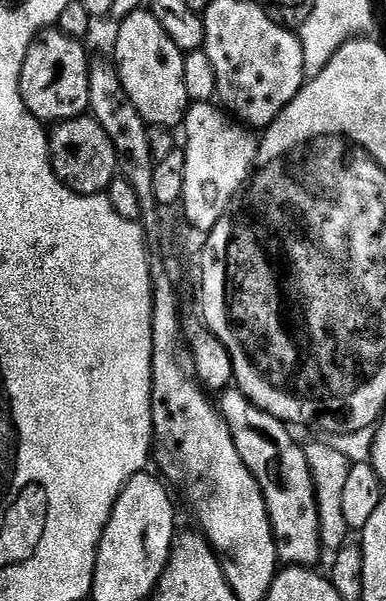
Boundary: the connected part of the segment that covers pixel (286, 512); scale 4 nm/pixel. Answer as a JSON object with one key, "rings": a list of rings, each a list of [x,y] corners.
{"rings":[[[226,389],[219,395],[219,410],[226,425],[231,429],[231,437],[235,441],[235,449],[239,449],[239,457],[243,457],[243,465],[251,469],[259,489],[263,493],[263,501],[267,505],[267,513],[271,521],[271,529],[277,546],[277,558],[282,564],[290,567],[312,568],[323,555],[320,541],[319,509],[317,508],[316,489],[312,481],[311,469],[307,465],[305,448],[297,444],[289,436],[290,428],[281,420],[271,417],[259,405],[255,405],[242,391]]]}

